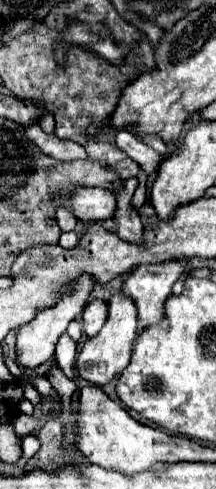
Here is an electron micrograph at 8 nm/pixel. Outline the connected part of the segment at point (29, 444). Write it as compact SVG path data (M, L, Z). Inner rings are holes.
M24 436L22 438L22 452L24 452L22 460L26 462L30 456L34 456L38 452L38 448L40 448L40 442L36 436Z

